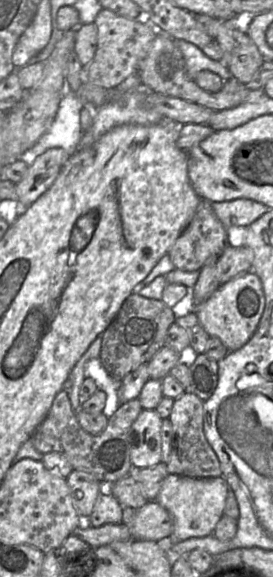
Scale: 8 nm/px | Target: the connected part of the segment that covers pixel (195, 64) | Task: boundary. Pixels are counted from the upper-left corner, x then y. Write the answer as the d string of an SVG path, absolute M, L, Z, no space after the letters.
M176 40L177 46L182 53L189 78L195 81L201 71L210 71L226 81L232 77L222 62L214 61L206 56L197 46L186 41Z

